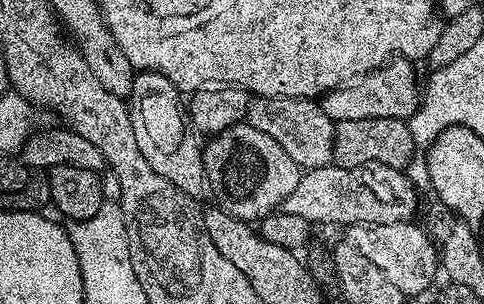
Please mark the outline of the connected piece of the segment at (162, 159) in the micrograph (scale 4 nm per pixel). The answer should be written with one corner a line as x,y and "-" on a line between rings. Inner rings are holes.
135,72
128,108
136,144
140,146
144,159
148,159
152,171
156,171
156,175
164,175
164,179
168,179
172,187
184,191
184,195
195,199
207,196
206,168
202,162
203,146
200,141
198,145
199,138
188,120
188,109
180,90
159,73

